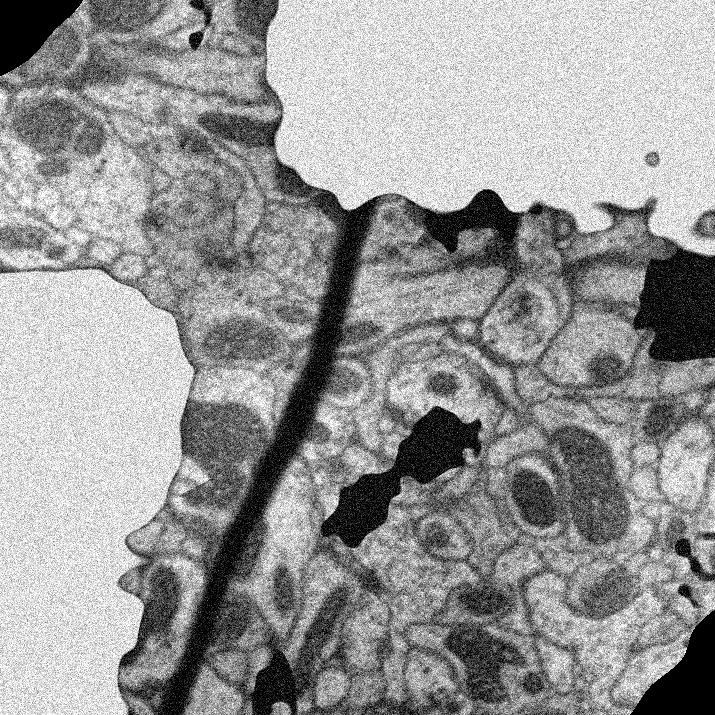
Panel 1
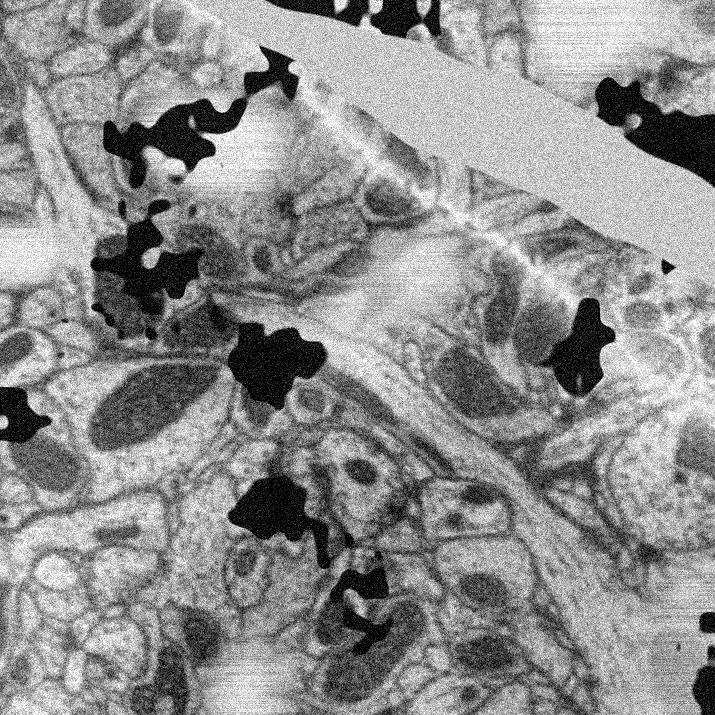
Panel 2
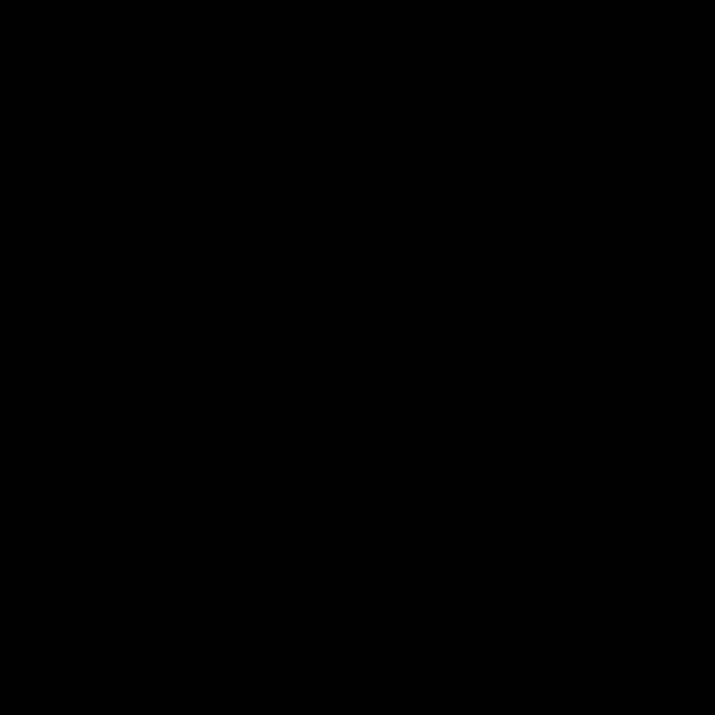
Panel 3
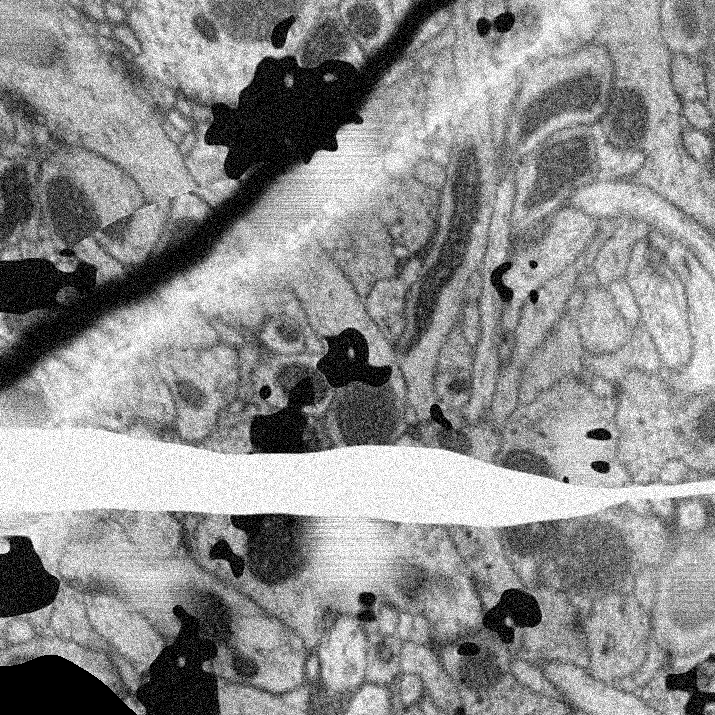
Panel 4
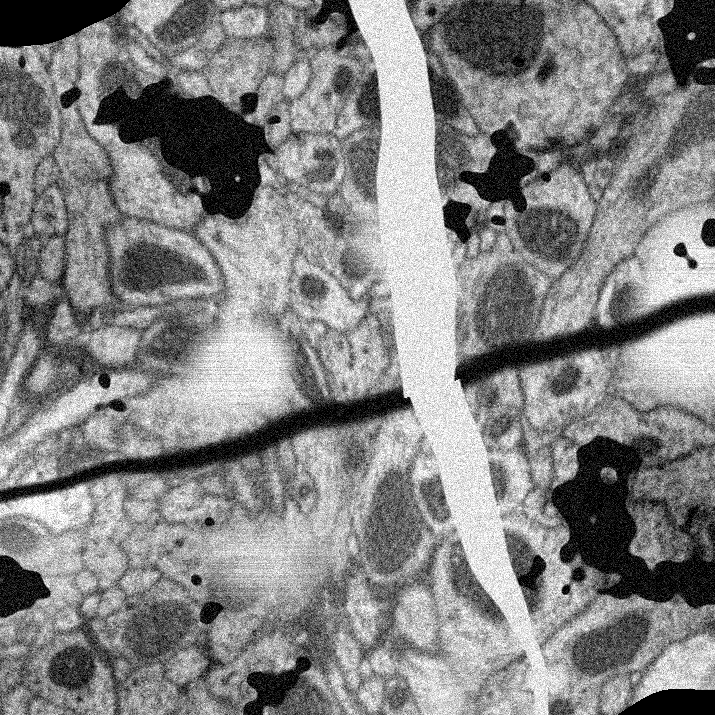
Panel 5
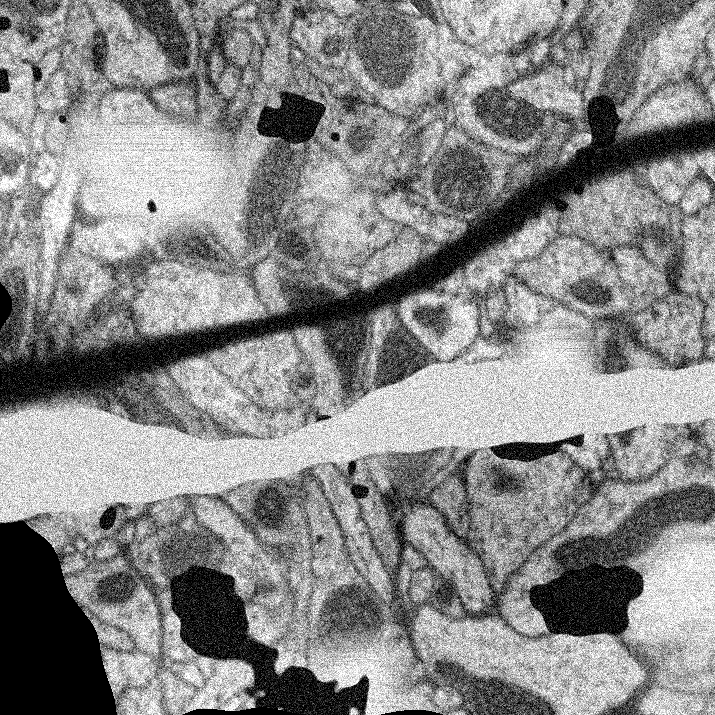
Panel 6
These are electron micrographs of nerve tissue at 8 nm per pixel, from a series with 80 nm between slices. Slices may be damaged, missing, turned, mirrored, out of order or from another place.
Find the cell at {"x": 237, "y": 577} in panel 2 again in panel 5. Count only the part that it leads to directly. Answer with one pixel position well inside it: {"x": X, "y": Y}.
{"x": 663, "y": 435}

